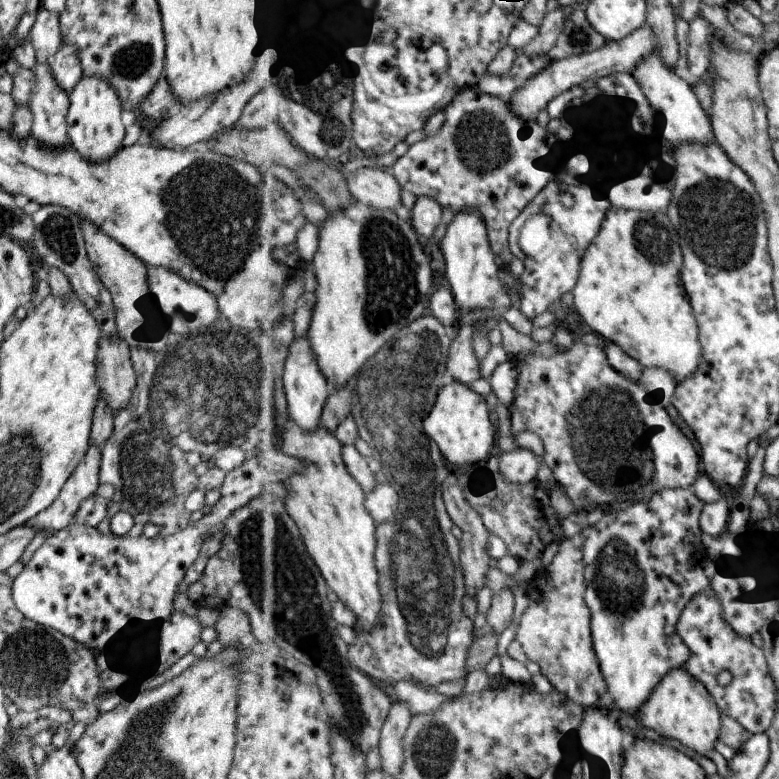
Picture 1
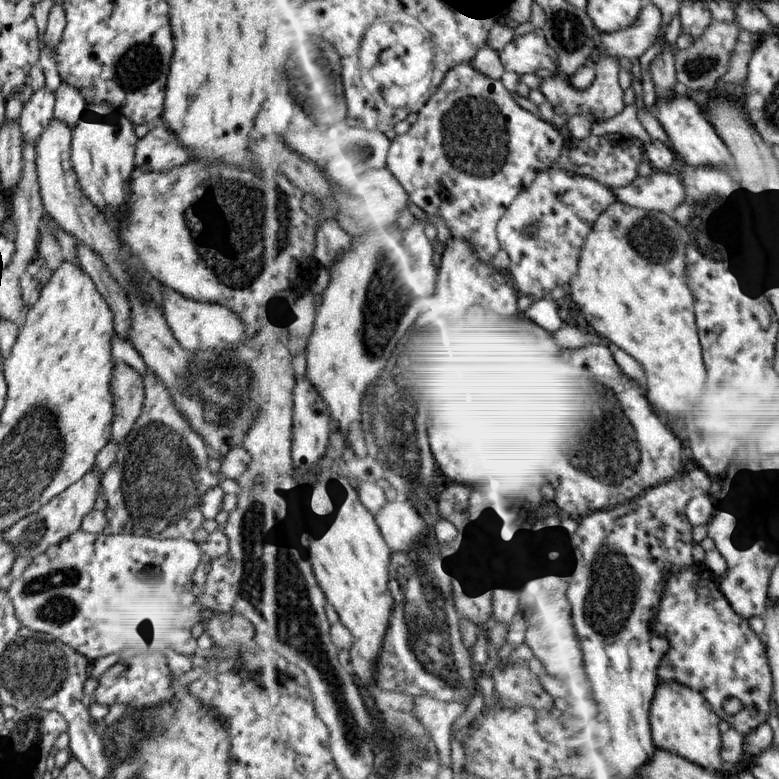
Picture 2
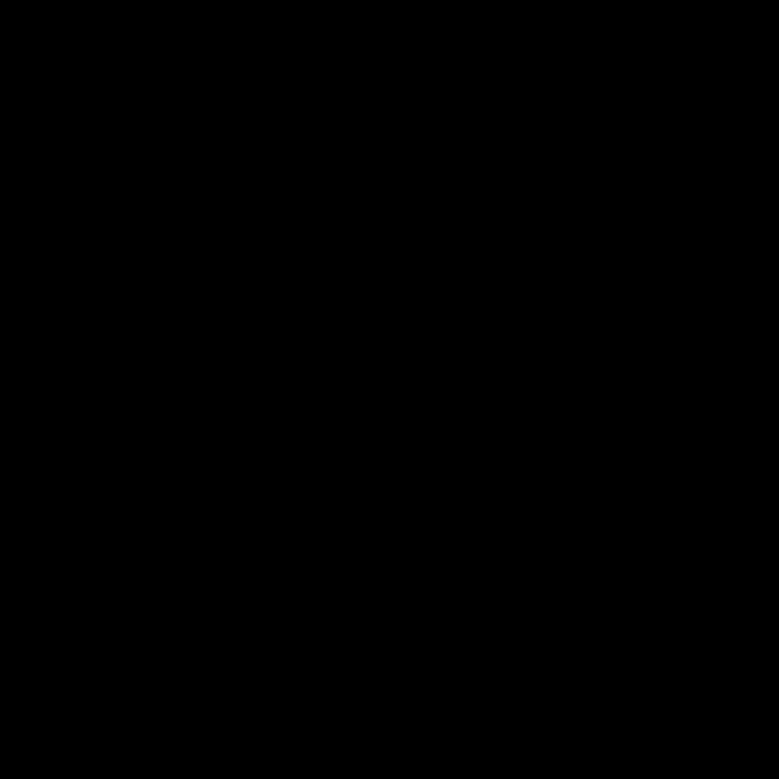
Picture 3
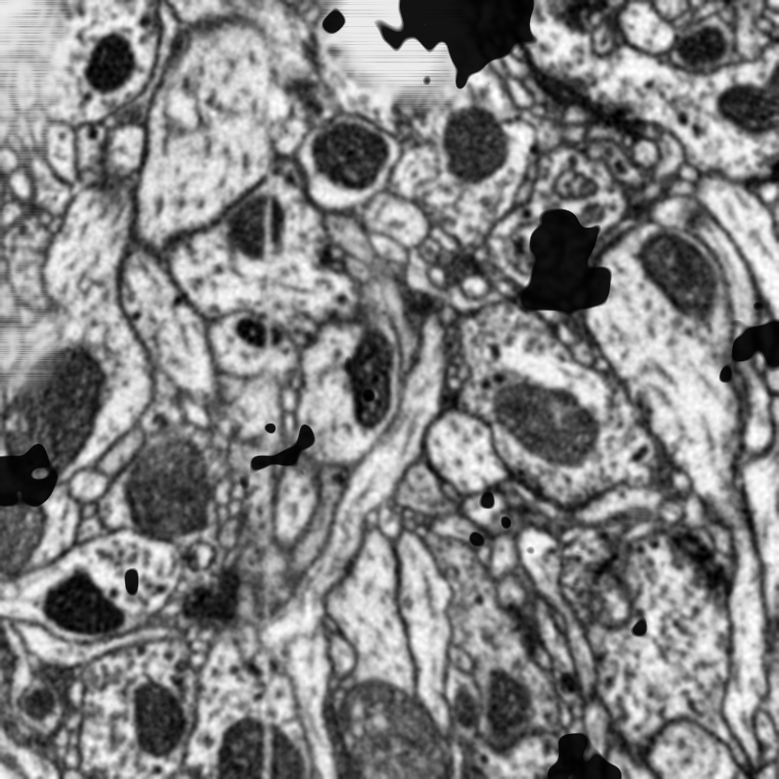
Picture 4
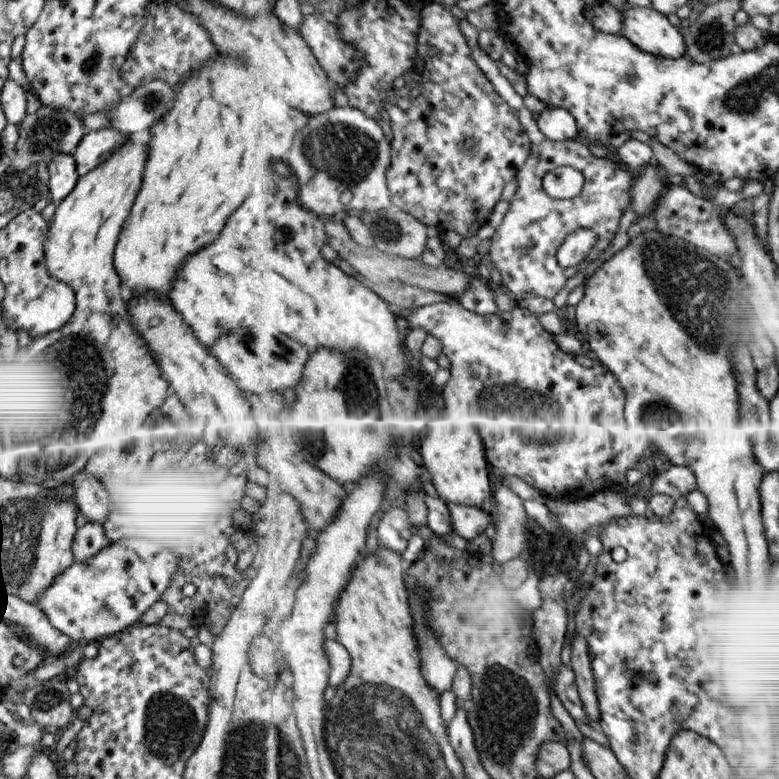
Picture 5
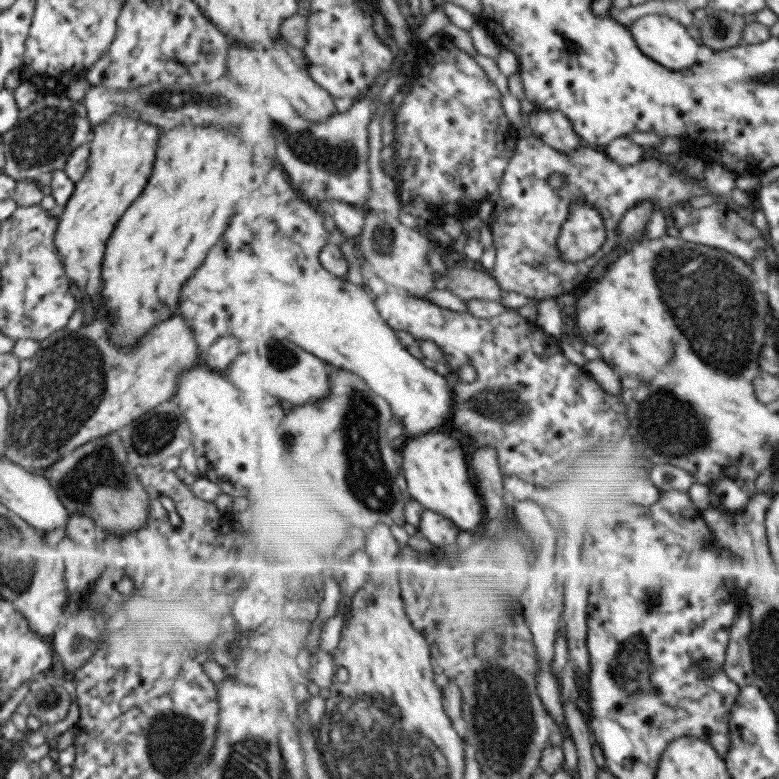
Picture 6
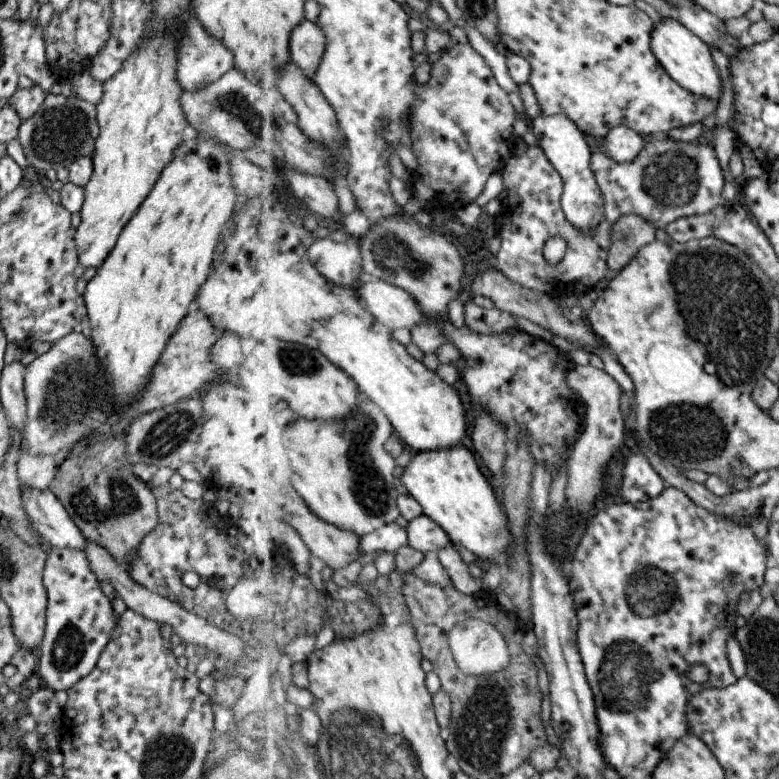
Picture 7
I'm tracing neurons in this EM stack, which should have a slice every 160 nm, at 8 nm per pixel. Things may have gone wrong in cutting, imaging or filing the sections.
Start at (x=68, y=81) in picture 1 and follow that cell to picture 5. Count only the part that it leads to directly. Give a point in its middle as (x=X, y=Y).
(x=61, y=170)

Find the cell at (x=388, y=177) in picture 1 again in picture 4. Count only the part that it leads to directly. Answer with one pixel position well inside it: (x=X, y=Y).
(x=402, y=219)

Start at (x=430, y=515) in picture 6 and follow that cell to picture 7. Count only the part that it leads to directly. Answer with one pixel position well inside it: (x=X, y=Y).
(x=425, y=535)

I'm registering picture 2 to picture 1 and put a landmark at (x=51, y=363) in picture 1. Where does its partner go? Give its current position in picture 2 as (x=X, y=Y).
(x=54, y=369)

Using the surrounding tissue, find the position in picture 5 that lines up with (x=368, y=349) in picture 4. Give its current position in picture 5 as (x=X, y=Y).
(x=363, y=349)

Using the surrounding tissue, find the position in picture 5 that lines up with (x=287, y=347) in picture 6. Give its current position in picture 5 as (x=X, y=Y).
(x=288, y=347)

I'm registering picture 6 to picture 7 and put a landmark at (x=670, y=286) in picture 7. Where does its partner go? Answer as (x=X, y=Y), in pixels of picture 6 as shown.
(x=664, y=286)

